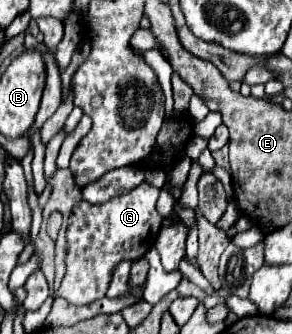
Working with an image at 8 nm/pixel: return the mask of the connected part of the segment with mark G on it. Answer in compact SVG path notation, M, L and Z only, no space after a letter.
M141 183L131 193L119 195L103 205L89 205L81 201L75 205L67 227L67 273L61 281L57 297L73 305L87 305L105 297L111 271L123 259L141 259L155 243L161 229L161 215L155 209L159 189Z

